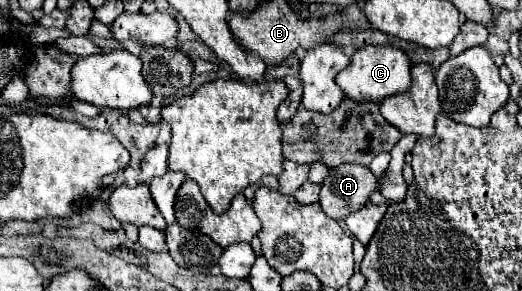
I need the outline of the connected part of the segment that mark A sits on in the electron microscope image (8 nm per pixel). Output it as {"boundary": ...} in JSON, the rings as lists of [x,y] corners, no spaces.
{"boundary":[[[341,164],[321,182],[319,204],[323,212],[335,222],[343,222],[369,202],[373,190],[381,190],[385,176],[375,176],[369,166]]]}

